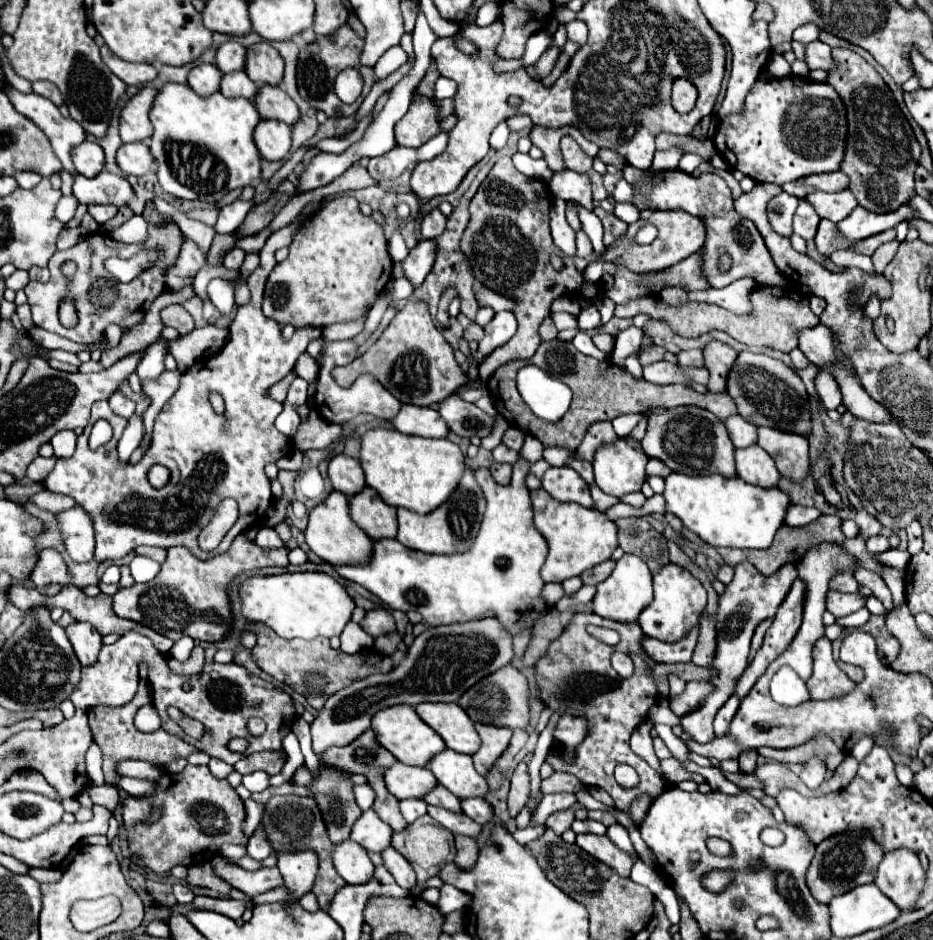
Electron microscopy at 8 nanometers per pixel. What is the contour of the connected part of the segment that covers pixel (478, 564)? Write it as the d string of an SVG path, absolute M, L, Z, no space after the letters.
M518 457L514 463L508 485L498 485L484 467L474 469L474 477L478 477L478 485L482 485L486 497L486 513L480 533L466 553L428 555L412 551L396 539L384 539L374 541L370 565L334 569L340 577L362 585L392 609L418 611L428 627L472 621L492 609L494 617L506 625L510 635L520 631L532 633L534 625L552 605L542 599L544 581L540 567L546 559L548 545L532 523L530 491L524 483L528 473L530 463L524 457Z

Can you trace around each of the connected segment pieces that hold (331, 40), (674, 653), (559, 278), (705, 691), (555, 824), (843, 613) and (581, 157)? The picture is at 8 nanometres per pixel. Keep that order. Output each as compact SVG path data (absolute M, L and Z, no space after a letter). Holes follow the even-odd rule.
M348 25L340 27L334 35L316 39L314 43L306 45L300 51L300 57L298 57L298 89L300 89L302 99L306 99L314 109L324 111L328 117L354 115L356 109L360 107L360 103L364 101L364 97L370 93L370 89L374 85L374 79L376 79L374 67L360 67L360 61L358 61L358 53L360 51L362 51L362 39L356 37L356 33ZM346 67L358 67L360 73L362 73L362 77L364 77L364 91L362 91L362 95L354 103L350 103L350 105L342 103L336 97L336 93L334 93L334 79Z
M692 629L690 635L680 639L678 643L662 643L646 637L646 641L642 641L642 647L658 663L684 663L690 661L690 647L694 647L694 635L698 635L698 629Z
M502 157L490 171L490 175L486 177L486 181L478 187L478 193L474 195L472 203L470 203L470 223L462 235L462 251L468 257L474 277L488 289L494 289L502 295L514 297L518 301L518 305L514 307L514 315L518 319L518 331L516 335L502 345L500 349L496 349L490 357L486 357L486 361L480 365L480 379L486 383L490 379L490 375L504 365L506 361L514 361L514 359L530 359L538 345L540 345L540 337L538 337L538 327L540 323L550 315L550 303L560 297L560 295L576 295L586 281L582 279L582 271L588 263L598 261L598 257L594 255L590 261L580 259L580 257L566 257L560 251L556 251L556 245L552 243L550 237L550 209L552 209L552 193L548 189L548 185L540 179L532 179L522 175L520 171L516 171L516 167L512 165L510 157ZM558 253L564 259L564 267L562 269L554 269L550 263L550 255Z
M696 681L686 683L684 693L670 701L670 709L674 711L674 715L684 717L686 713L692 713L694 709L698 709L712 691L714 691L712 683L696 683Z
M578 803L572 805L572 807L568 807L568 809L562 809L562 811L552 813L552 815L546 819L546 825L552 827L558 835L562 835L566 829L570 829L572 821L576 819L576 817L574 817L574 811L576 811L576 809L578 809Z
M834 591L827 593L826 607L836 619L848 617L850 613L858 611L860 607L864 607L864 605L866 605L866 599L868 599L868 597L866 597L866 595L862 595L862 593L854 593L854 595L852 595L852 599L840 599L840 597L842 597L840 593L836 593L836 597L832 597L832 595L834 595Z
M564 137L560 147L562 147L564 161L566 161L566 169L572 169L572 171L592 169L592 159L578 147L578 143L572 137Z

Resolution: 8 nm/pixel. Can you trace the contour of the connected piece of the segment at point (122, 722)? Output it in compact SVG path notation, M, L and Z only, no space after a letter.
M140 679L138 683L138 693L136 697L122 705L122 707L92 707L88 711L88 721L90 721L90 731L94 741L100 745L102 755L104 755L104 763L102 763L102 771L104 771L104 779L108 785L118 785L118 779L122 777L118 773L118 763L120 761L128 761L128 759L138 759L138 761L148 761L152 765L158 767L166 767L168 763L172 763L178 757L188 757L190 753L200 753L200 749L194 749L192 745L188 745L186 741L168 735L164 729L158 729L154 733L142 733L134 727L134 715L142 705L148 705L152 701L152 689L150 683L146 679Z

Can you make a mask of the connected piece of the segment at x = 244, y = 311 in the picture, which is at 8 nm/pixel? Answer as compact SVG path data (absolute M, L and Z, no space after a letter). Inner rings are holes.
M300 213L290 225L268 237L264 249L260 251L260 265L246 281L252 299L248 305L238 307L230 325L232 335L228 343L218 351L218 355L196 361L182 375L182 387L178 387L170 401L160 409L154 421L152 445L136 465L118 463L116 443L126 429L126 421L112 413L108 401L98 401L92 405L92 419L78 437L74 455L58 459L56 467L42 481L46 489L74 497L78 505L92 515L98 561L120 559L138 545L162 549L184 545L196 557L210 559L224 553L232 539L246 531L246 527L256 527L262 523L262 517L266 517L266 509L272 505L272 495L264 467L268 463L276 463L284 455L290 455L292 441L274 425L274 419L282 411L282 403L264 397L264 393L270 385L284 379L294 369L298 355L304 353L308 343L320 337L322 331L312 327L298 329L292 339L284 341L280 325L262 313L262 297L268 275L276 265L274 253L280 247L288 247L294 233L302 229L302 221L308 221L310 217L312 213ZM210 393L222 395L222 413L212 409ZM98 419L106 419L112 425L114 435L106 445L92 451L88 447L88 437L94 425L92 421ZM154 463L170 467L170 481L162 489L154 489L146 477ZM226 497L236 499L240 507L238 521L226 533L218 549L202 551L198 547L198 535L212 521L218 503Z

